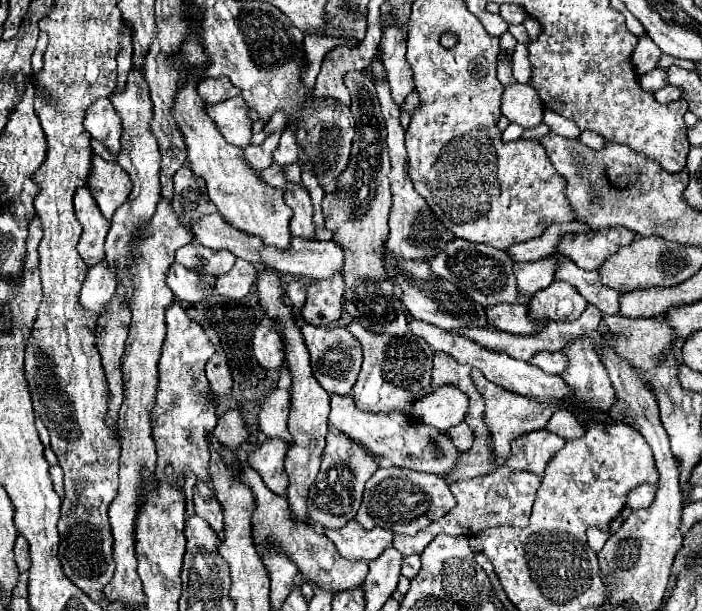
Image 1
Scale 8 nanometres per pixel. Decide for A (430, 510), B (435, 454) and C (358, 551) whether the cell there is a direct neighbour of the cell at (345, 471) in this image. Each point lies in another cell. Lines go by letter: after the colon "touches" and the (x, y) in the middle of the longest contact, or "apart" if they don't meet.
A: touches (363, 492)
B: touches (357, 442)
C: touches (337, 527)

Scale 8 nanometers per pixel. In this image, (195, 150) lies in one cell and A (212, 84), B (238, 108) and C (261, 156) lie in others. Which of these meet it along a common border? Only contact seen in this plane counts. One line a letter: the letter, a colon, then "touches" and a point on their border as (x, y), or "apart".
A: touches (197, 92)
B: touches (218, 129)
C: touches (248, 162)

